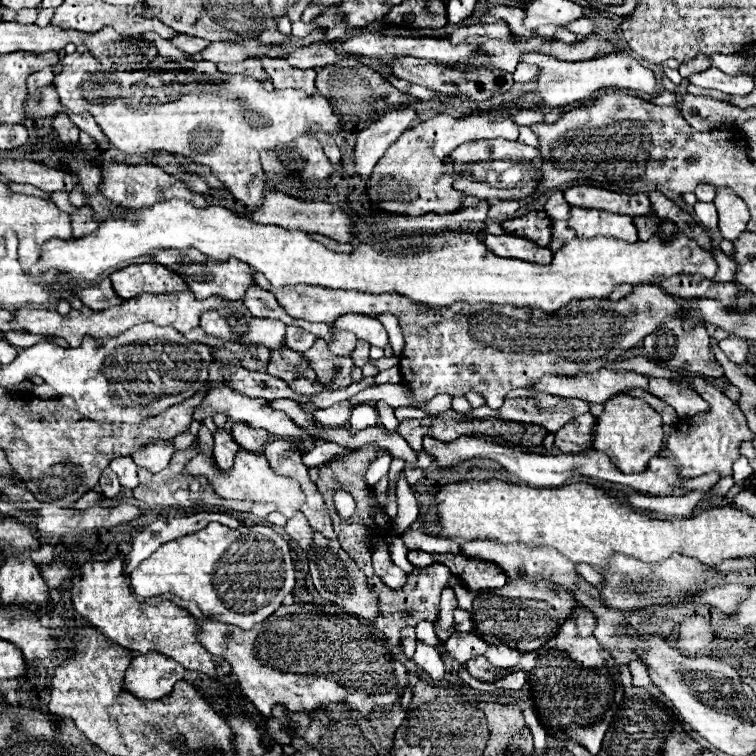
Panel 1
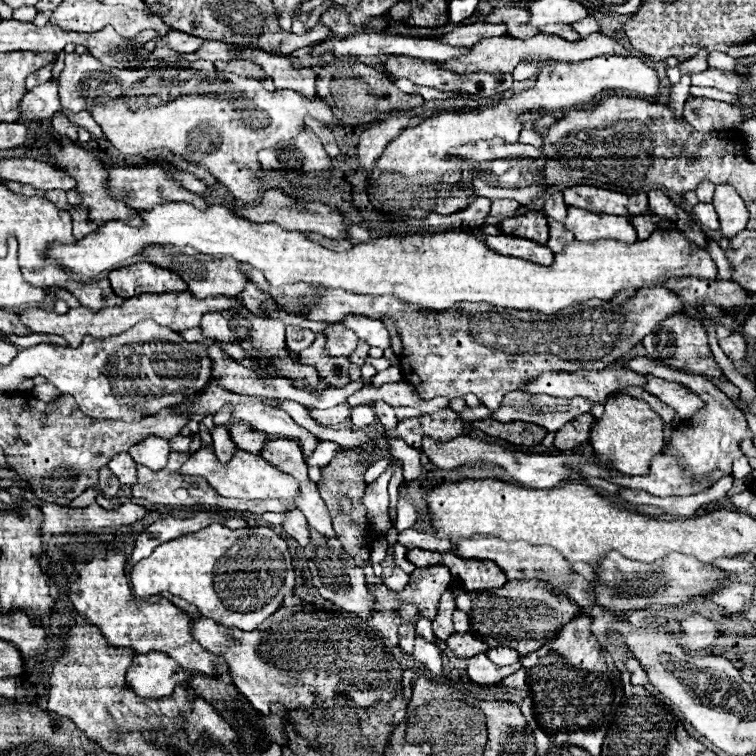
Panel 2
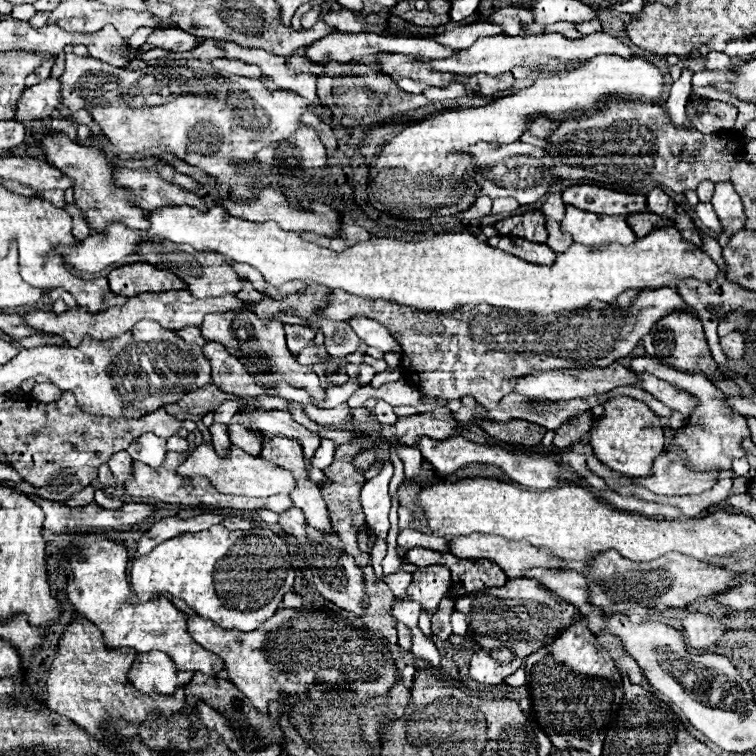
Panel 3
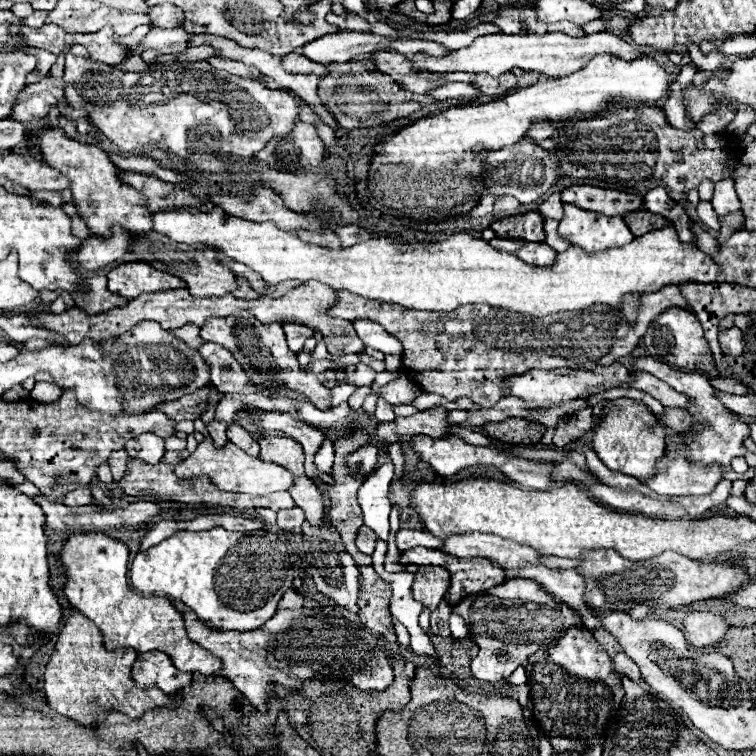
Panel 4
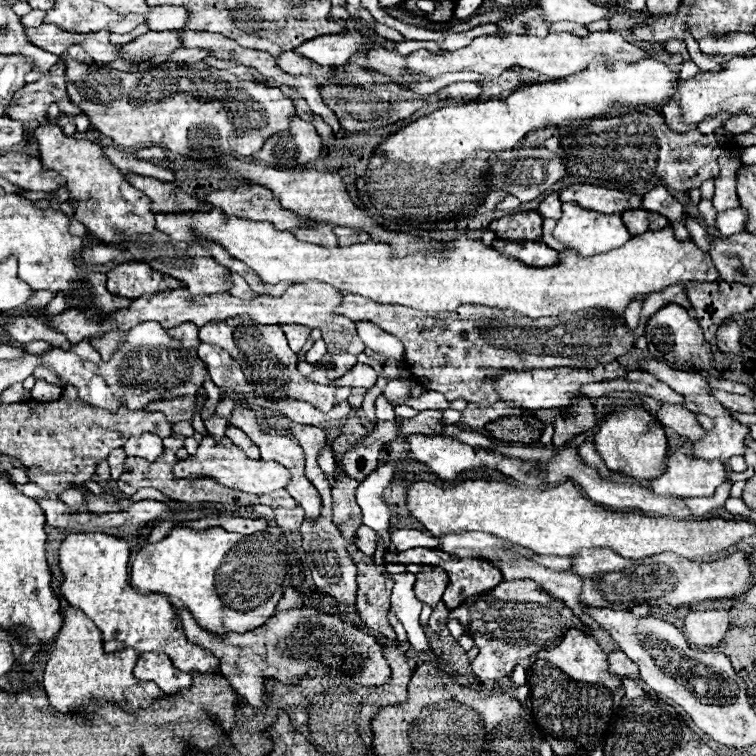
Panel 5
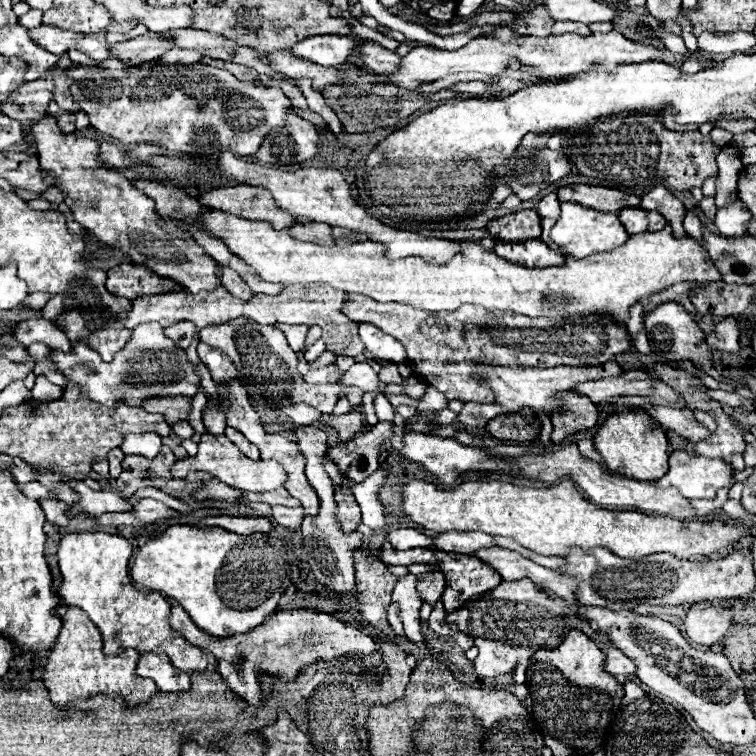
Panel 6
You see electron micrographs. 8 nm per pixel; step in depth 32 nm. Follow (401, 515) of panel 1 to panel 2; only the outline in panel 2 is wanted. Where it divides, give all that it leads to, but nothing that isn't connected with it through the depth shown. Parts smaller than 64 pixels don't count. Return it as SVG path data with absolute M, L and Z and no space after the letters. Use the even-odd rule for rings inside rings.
M402 482L400 494L398 494L398 514L396 514L396 528L400 532L406 528L412 528L416 522L416 514L418 514L418 508L412 504L412 500L404 496L404 490L406 490L406 484Z

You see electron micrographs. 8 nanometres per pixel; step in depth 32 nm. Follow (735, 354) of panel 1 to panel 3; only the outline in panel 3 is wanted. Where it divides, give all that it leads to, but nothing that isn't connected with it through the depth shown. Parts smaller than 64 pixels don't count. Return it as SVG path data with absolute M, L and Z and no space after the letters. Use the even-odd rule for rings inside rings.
M734 330L728 336L720 338L720 346L722 346L722 350L728 358L732 358L732 360L742 358L744 356L744 336L742 336L742 332Z

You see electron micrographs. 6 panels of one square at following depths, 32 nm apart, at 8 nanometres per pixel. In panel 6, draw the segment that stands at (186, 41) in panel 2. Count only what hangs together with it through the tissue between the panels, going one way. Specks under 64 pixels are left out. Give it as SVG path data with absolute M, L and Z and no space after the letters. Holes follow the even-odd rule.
M148 32L138 38L132 38L130 42L124 42L124 44L112 44L112 54L130 66L136 66L142 62L150 62L154 58L160 58L162 54L166 54L172 48L174 48L174 44L170 40L166 40L160 34Z

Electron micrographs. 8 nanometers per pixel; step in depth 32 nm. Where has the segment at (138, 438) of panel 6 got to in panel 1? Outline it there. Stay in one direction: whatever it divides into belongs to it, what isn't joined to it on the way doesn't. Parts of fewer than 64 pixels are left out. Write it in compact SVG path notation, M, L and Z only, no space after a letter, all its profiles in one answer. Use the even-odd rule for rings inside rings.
M154 442L154 444L144 446L138 452L134 452L132 460L138 464L138 468L146 468L152 474L156 474L168 466L174 452L176 452L176 448L172 442Z

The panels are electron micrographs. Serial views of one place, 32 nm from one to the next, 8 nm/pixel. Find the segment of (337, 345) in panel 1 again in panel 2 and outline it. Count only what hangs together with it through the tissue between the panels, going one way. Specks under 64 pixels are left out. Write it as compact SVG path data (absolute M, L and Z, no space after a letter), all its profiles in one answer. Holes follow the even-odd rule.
M326 324L326 346L332 356L350 356L356 350L356 334L340 324Z

